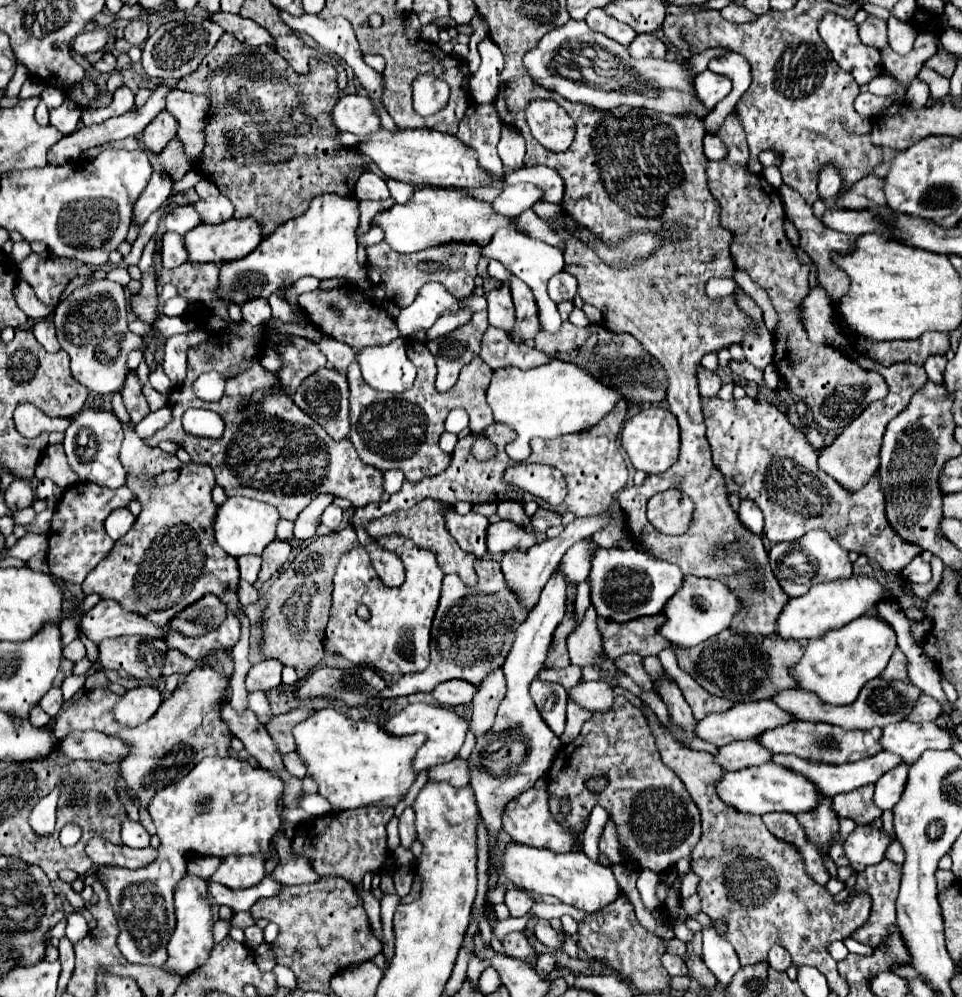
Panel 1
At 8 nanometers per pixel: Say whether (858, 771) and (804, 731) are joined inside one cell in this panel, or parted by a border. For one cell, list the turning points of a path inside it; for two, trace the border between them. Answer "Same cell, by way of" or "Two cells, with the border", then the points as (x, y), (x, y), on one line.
Two cells, with the border (773, 753), (793, 754), (798, 758), (808, 759), (810, 762), (840, 765), (857, 762), (862, 758), (872, 757), (874, 754), (882, 751)

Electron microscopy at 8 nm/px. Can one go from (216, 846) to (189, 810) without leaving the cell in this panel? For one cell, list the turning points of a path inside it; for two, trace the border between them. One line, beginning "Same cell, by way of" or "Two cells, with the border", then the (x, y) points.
Same cell, by way of (215, 840), (187, 828)

